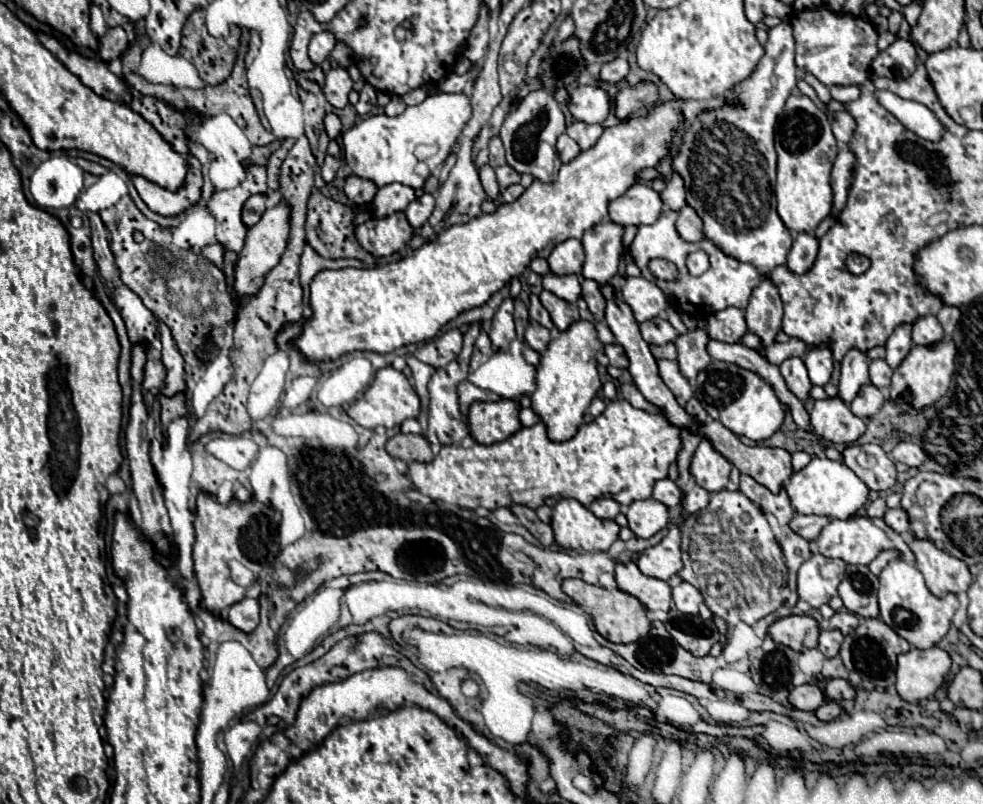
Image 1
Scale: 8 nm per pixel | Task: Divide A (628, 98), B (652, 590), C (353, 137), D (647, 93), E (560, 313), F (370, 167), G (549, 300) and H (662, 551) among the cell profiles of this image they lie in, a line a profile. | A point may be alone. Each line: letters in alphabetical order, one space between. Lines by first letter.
A D
B
C F
E G
H

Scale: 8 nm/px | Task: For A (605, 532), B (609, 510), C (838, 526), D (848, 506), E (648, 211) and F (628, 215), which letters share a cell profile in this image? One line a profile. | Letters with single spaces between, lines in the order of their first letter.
A
B
C
D
E F

